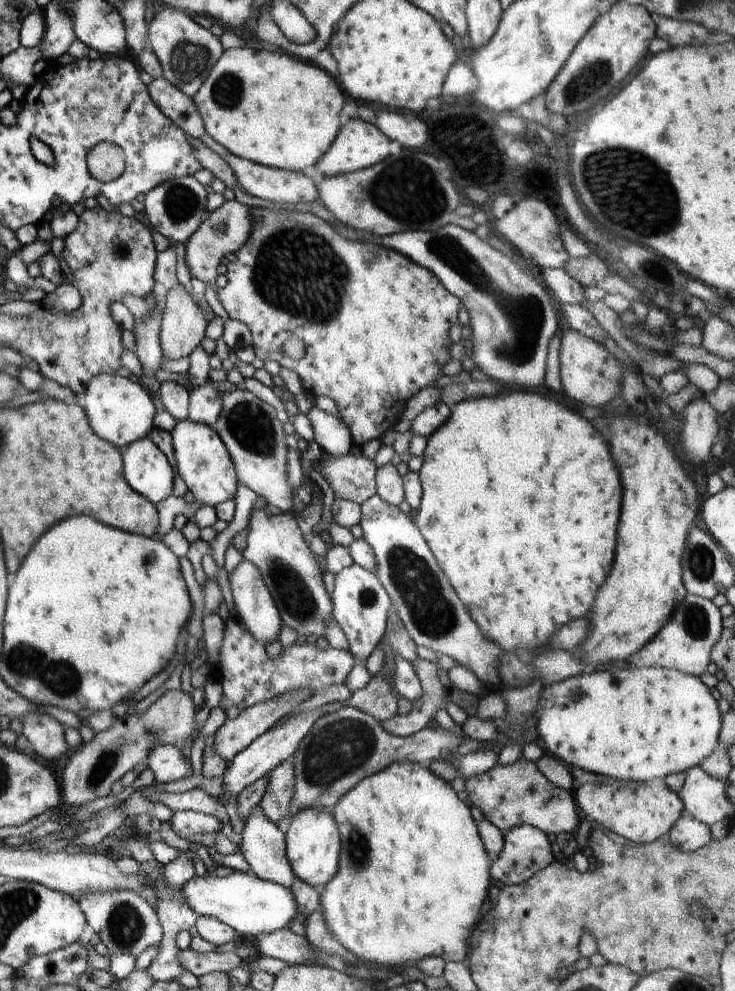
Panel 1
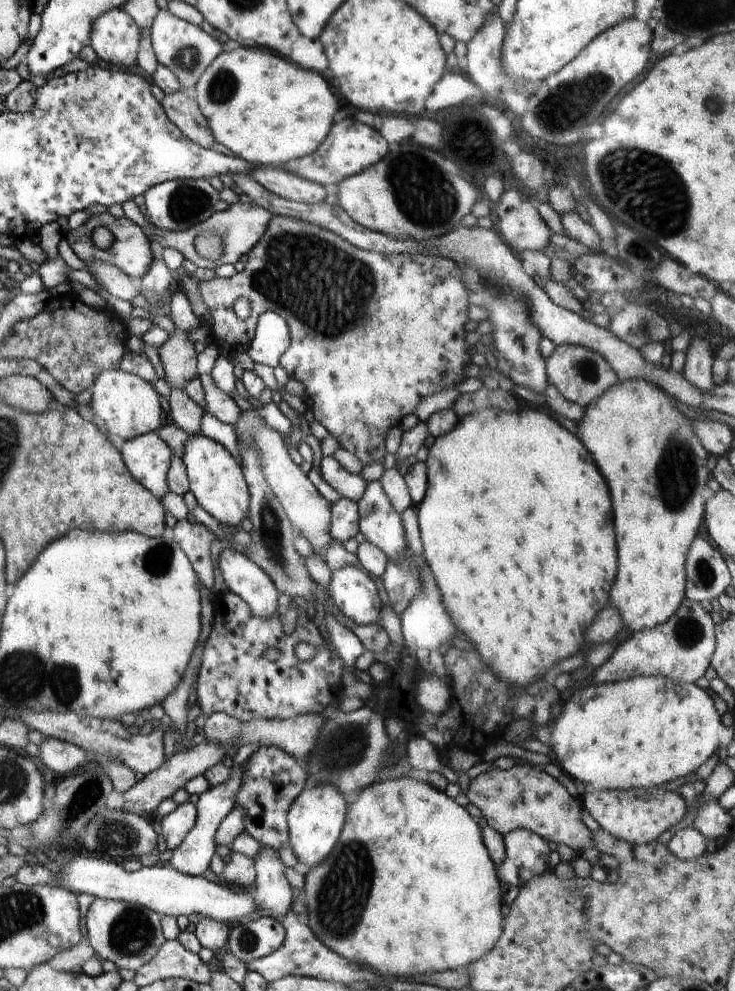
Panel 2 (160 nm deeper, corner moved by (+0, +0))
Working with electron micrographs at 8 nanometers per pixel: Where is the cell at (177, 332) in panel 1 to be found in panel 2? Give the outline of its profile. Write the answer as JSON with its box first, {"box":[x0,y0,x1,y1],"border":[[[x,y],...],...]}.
{"box":[159,329,199,391],"border":[[[174,329],[168,340],[159,348],[160,368],[166,372],[166,382],[171,390],[184,391],[184,384],[199,376],[197,372],[197,354],[190,342],[191,332]]]}

